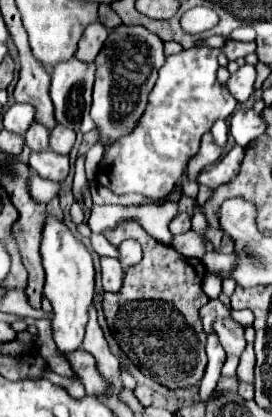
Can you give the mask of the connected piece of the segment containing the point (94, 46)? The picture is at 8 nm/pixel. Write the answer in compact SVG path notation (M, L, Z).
M94 22L90 24L84 34L82 34L82 40L78 42L78 52L76 52L76 58L80 58L82 62L94 62L94 58L98 56L104 40L108 38L108 30L100 24L100 22Z

